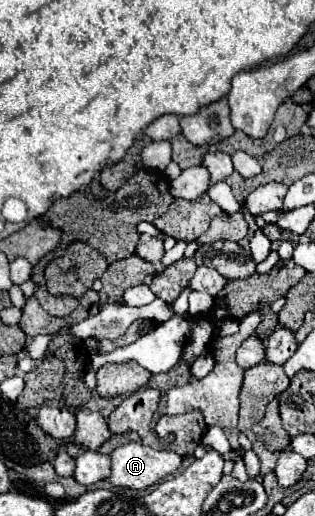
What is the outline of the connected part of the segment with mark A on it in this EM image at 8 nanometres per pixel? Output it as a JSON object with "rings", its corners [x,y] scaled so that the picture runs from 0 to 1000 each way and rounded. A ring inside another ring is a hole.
{"rings":[[[406,857],[375,864],[356,880],[349,934],[387,946],[463,950],[514,926],[565,911],[578,888],[559,876],[489,872],[451,857]]]}

